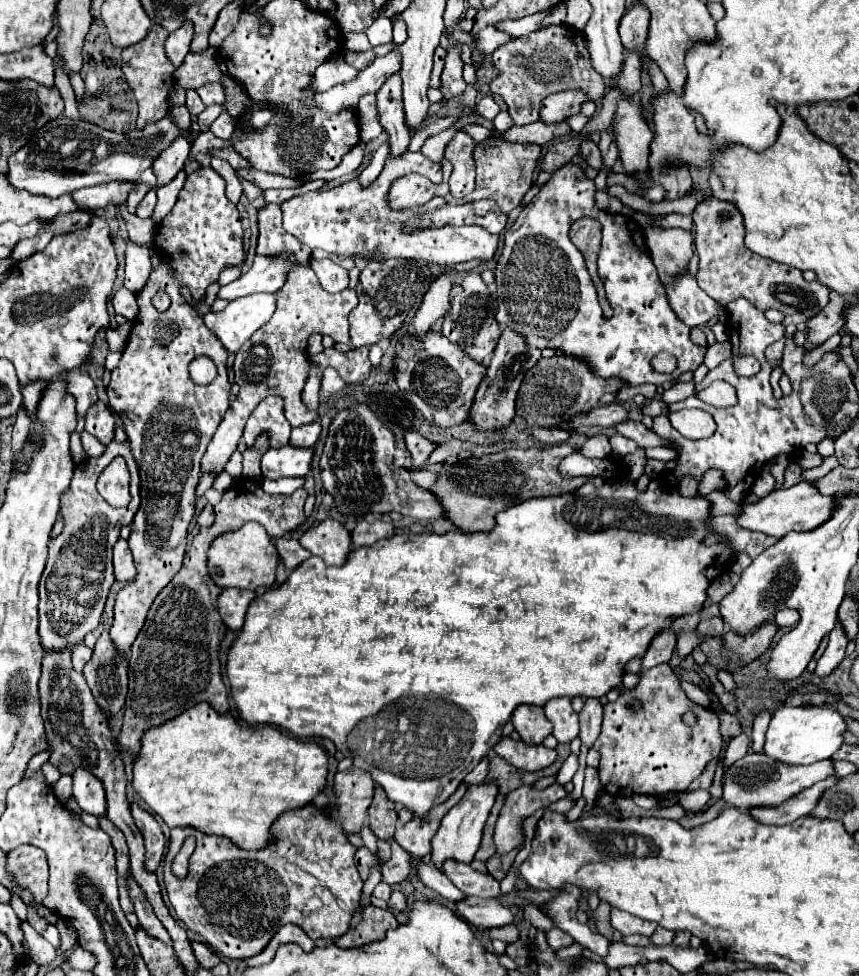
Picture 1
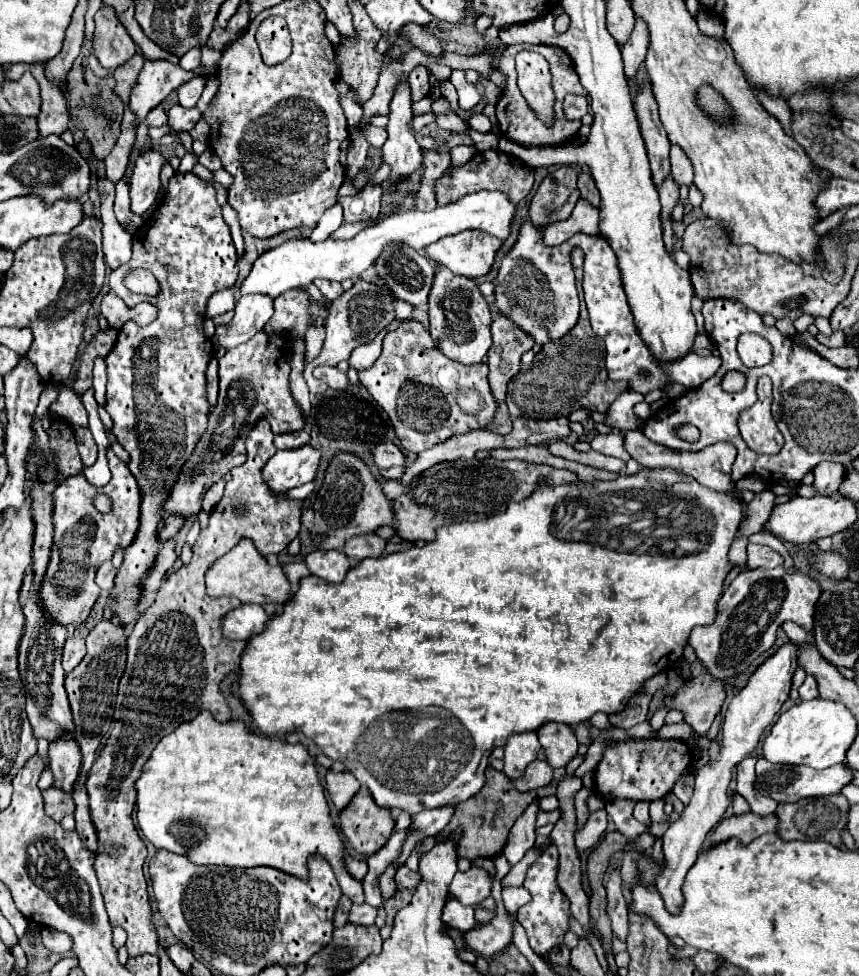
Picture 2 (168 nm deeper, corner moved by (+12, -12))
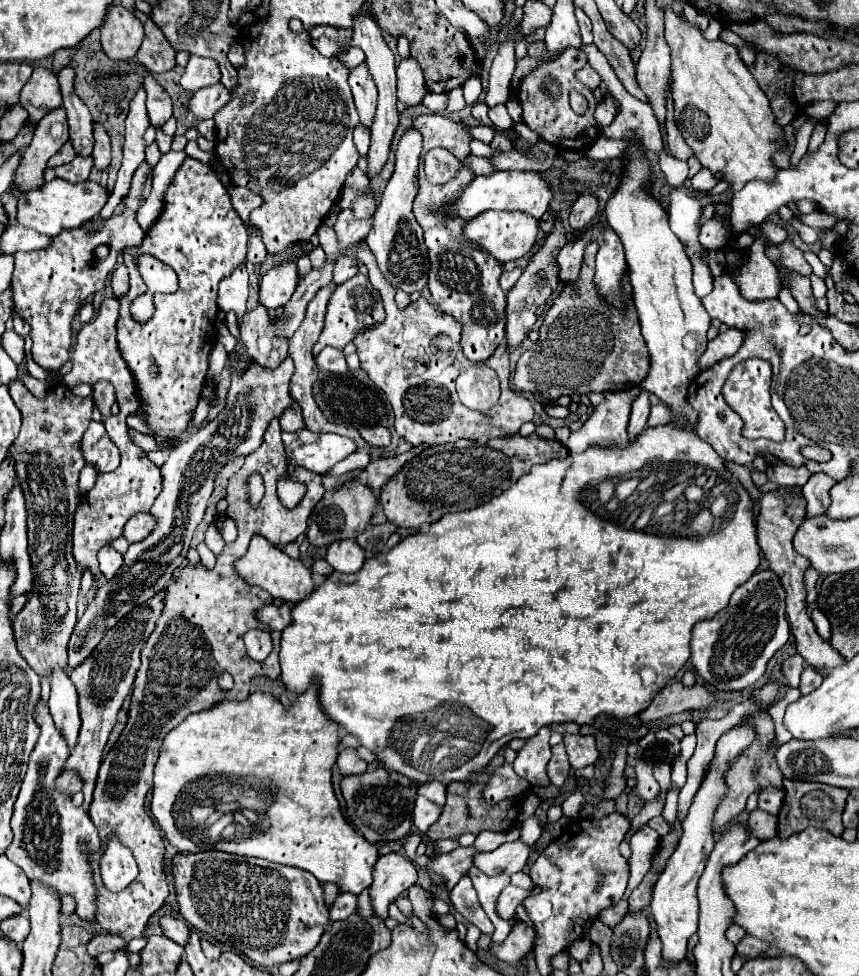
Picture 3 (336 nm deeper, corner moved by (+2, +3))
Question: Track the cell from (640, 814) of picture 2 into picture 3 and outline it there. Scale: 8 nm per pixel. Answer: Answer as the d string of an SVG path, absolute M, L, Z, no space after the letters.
M650 826L640 828L632 838L630 838L630 848L632 848L632 856L628 860L630 864L630 882L626 888L626 896L630 896L630 892L644 880L644 876L650 870L650 862L658 850L660 844L660 836L656 830L652 830Z

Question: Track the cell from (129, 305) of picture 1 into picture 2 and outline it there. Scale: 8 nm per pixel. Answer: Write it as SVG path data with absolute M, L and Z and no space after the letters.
M108 291L102 297L102 315L108 319L110 327L120 329L130 319L130 309L126 307L126 303L116 293Z

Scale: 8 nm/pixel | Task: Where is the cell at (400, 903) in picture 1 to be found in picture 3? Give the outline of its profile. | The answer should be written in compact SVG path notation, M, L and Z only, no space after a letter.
M340 894L334 904L330 906L330 920L346 920L350 914L354 914L356 910L356 896L354 894Z

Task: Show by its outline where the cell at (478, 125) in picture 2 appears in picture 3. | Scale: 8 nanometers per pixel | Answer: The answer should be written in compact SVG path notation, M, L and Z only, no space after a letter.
M498 104L498 106L490 108L490 120L492 120L492 124L494 124L496 128L502 128L502 130L512 128L512 124L514 124L504 104Z

